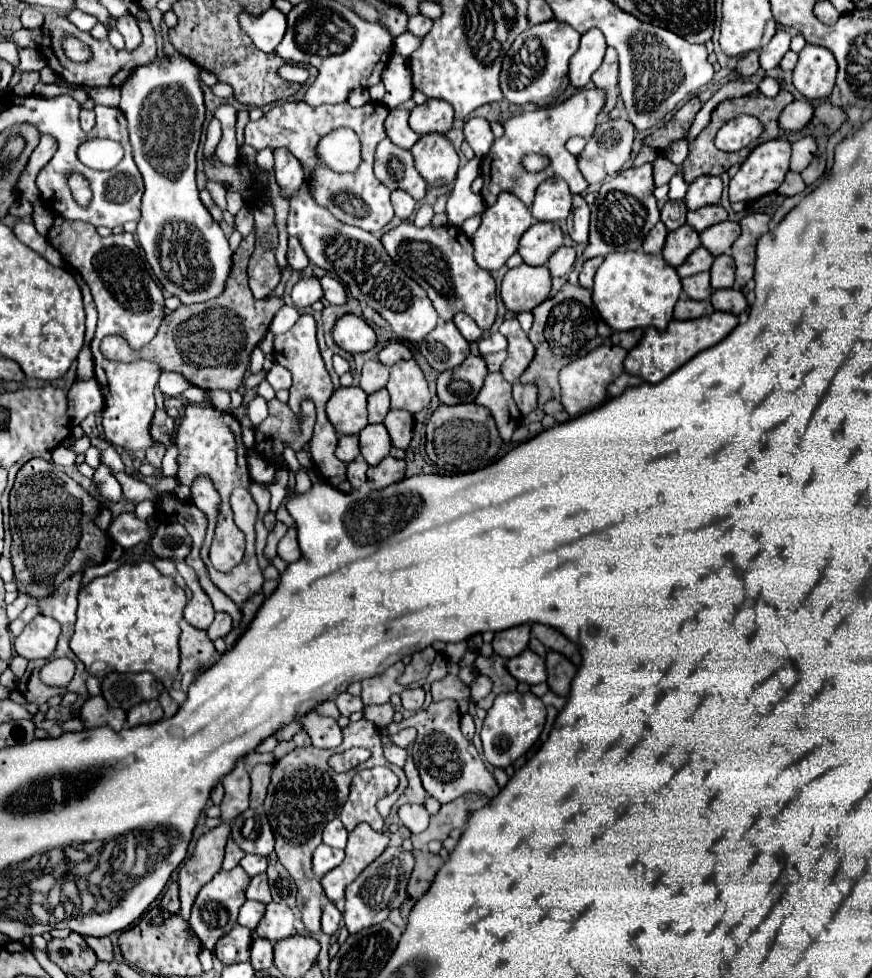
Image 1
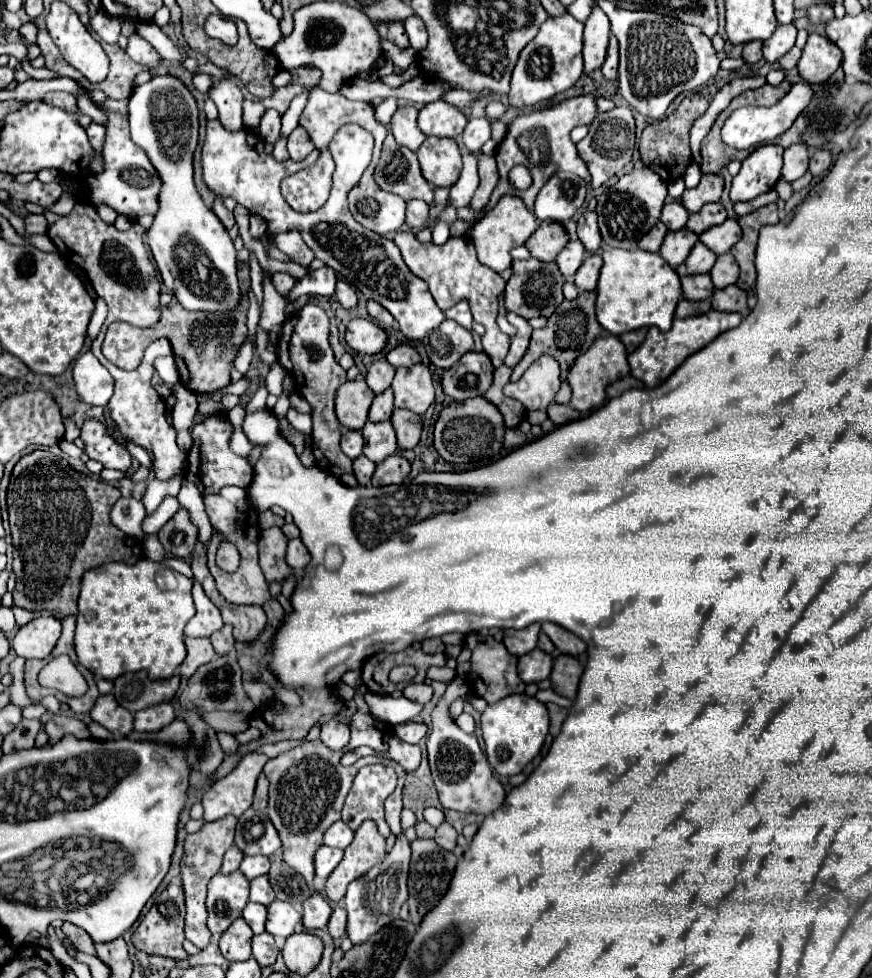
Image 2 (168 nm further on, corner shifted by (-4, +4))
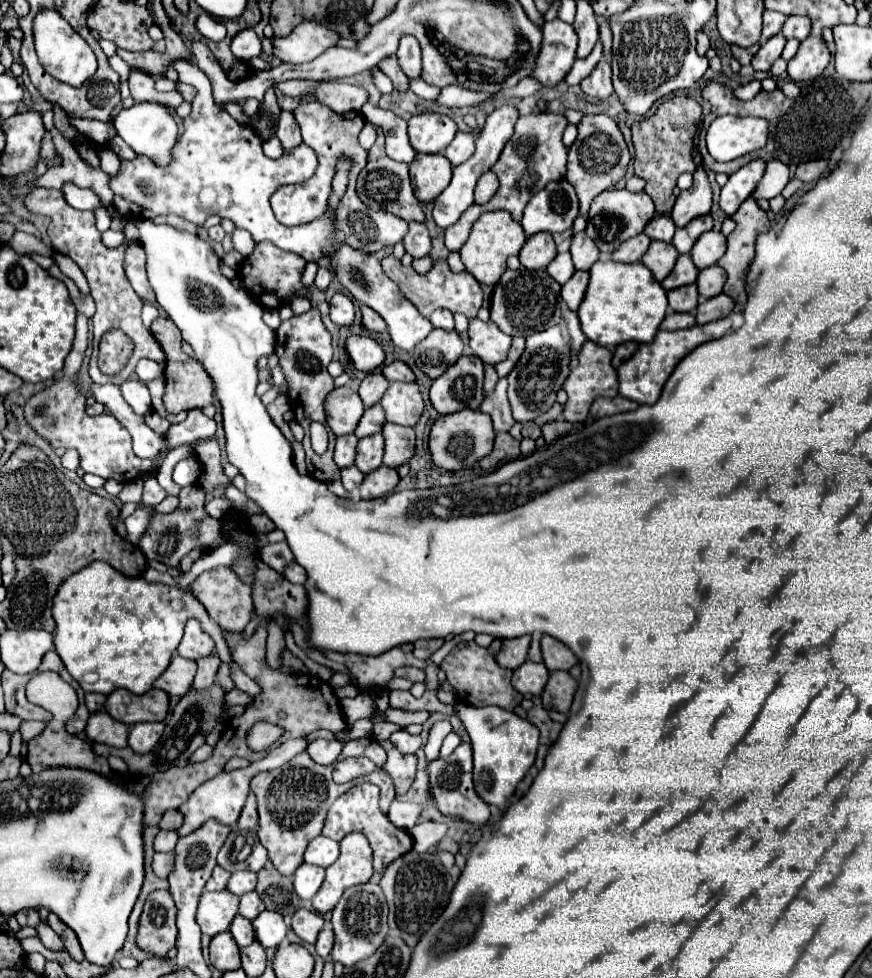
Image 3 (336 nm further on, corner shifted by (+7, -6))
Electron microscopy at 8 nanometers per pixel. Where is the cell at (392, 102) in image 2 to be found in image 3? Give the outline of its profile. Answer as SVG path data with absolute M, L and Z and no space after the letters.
M366 122L366 126L360 132L360 146L364 150L368 150L374 144L374 140L376 140L376 128L370 122Z

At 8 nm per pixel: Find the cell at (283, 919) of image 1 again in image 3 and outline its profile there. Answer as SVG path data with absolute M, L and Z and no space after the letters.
M264 910L252 924L254 924L256 940L264 948L278 948L278 944L286 938L286 932L288 932L288 926L280 912Z

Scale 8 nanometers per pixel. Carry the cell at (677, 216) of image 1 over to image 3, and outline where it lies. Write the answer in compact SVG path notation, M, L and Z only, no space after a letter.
M658 214L654 216L646 228L644 228L644 234L650 238L650 240L662 240L662 242L672 242L672 236L676 232L676 224L672 222L670 216L666 214Z

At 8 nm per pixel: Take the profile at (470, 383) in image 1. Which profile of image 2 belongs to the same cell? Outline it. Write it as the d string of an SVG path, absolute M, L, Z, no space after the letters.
M467 352L443 374L443 392L455 402L483 396L493 380L493 364L485 352Z

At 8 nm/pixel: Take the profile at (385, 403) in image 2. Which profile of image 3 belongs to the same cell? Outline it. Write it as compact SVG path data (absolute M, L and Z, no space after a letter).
M376 404L376 406L372 406L372 408L368 408L368 410L364 412L364 416L362 416L362 420L358 422L354 434L356 434L358 438L372 436L372 434L378 434L378 432L382 430L382 426L384 426L384 410L382 410L380 404Z

